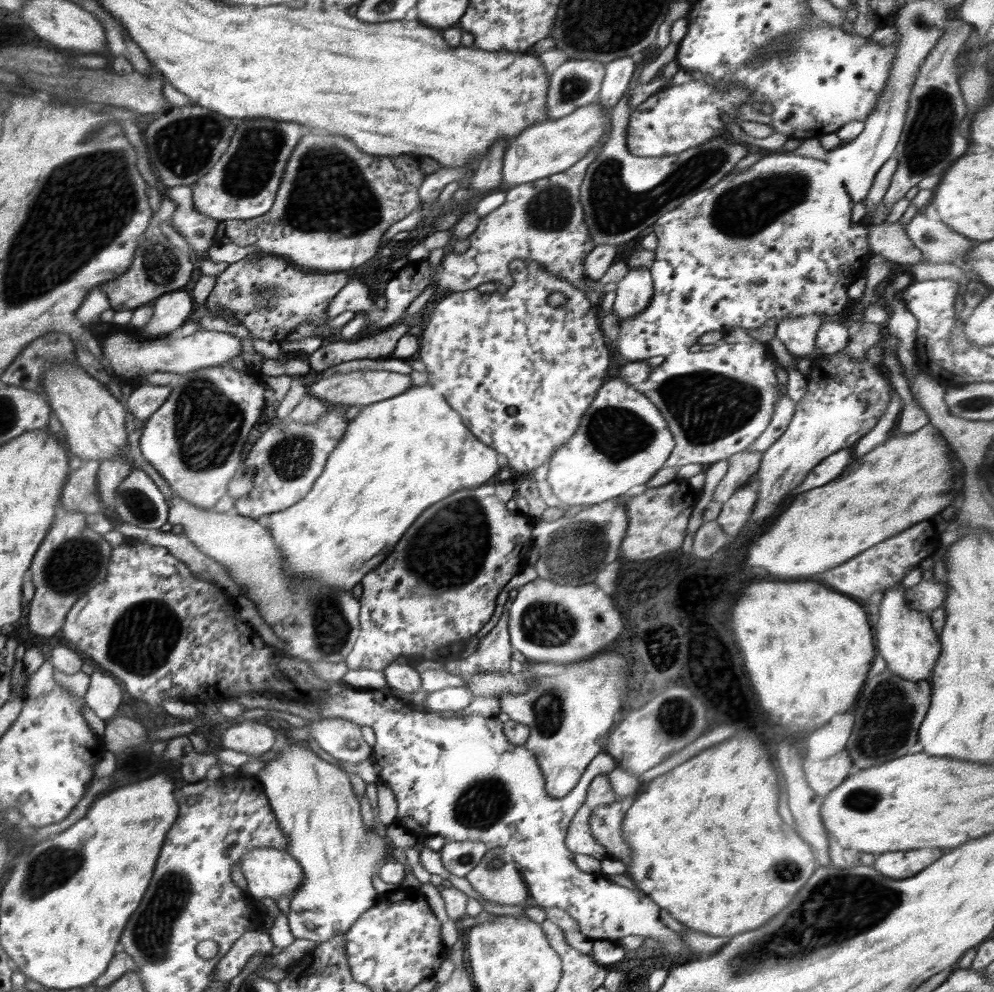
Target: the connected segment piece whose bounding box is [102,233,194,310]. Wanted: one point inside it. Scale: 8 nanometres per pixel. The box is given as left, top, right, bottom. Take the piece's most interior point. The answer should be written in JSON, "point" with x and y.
{"point":[161,267]}

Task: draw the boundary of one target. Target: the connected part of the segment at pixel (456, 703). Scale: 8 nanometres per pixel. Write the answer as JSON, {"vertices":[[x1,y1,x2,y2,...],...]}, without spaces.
{"vertices":[[466,686,446,687,436,692,429,692,421,708,434,713,459,711,472,702,474,694]]}

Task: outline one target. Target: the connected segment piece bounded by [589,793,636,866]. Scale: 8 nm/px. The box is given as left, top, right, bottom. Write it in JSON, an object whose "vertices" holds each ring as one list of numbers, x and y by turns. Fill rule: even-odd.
{"vertices":[[636,793,629,796,617,796,608,806,594,808,589,825,594,840,604,846,611,858,622,861,626,866,632,864,632,850,622,836,622,819,630,805,634,803]]}

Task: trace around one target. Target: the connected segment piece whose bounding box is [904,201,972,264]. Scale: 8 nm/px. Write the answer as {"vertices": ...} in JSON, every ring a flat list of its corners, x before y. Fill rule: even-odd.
{"vertices":[[934,202,926,204,924,212,916,213,911,221,905,234,922,251,924,262,961,264,970,253,972,242,938,220]]}

